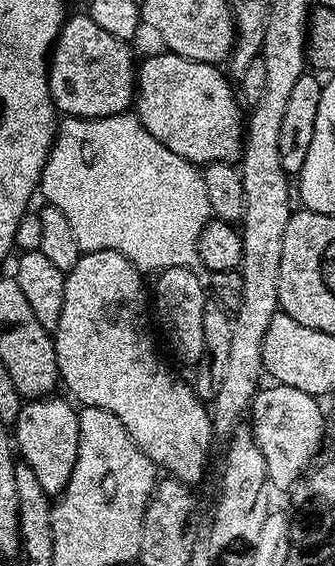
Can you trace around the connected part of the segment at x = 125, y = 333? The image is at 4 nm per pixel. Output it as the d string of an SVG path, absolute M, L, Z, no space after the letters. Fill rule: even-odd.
M92 250L83 253L82 259L76 264L76 268L72 268L66 274L66 283L64 284L64 308L60 312L60 324L52 331L54 347L56 348L56 360L58 361L58 373L60 375L61 385L67 386L82 406L95 406L96 408L104 408L108 412L112 412L112 416L116 416L116 420L120 420L120 424L124 424L124 428L128 432L128 436L132 436L132 440L140 448L140 452L144 452L144 456L148 456L154 462L155 467L162 466L173 477L178 478L184 483L195 484L206 474L206 465L210 462L210 445L216 441L214 433L214 420L211 411L208 409L207 403L203 402L197 394L194 393L193 385L189 381L181 382L164 363L158 359L158 350L154 347L152 339L146 335L146 314L148 318L148 286L142 283L143 275L133 266L124 256L120 256L111 250Z

